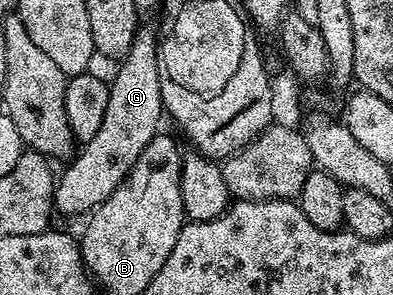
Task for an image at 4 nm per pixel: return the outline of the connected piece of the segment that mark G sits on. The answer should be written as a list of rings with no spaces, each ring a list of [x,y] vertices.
[[[146,26],[139,27],[128,54],[117,65],[118,73],[114,80],[109,81],[108,110],[104,110],[104,122],[100,122],[96,138],[85,141],[69,161],[71,164],[63,170],[62,176],[60,172],[57,177],[54,185],[55,213],[78,216],[81,212],[89,214],[99,208],[130,174],[144,146],[159,135],[158,123],[162,116],[164,120],[160,90],[164,73],[160,67],[160,36],[155,29],[154,32]]]

